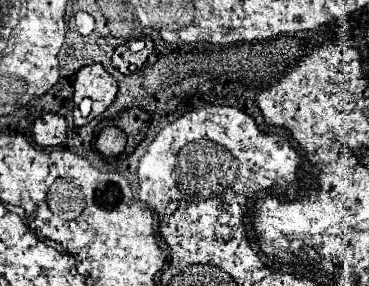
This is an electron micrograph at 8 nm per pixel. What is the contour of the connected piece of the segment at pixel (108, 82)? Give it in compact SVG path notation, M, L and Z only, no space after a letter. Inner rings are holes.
M103 65L81 67L75 75L73 87L75 87L75 93L73 93L75 113L77 113L77 105L81 103L83 97L93 99L93 111L91 111L89 119L103 113L117 95L117 81L103 69Z

